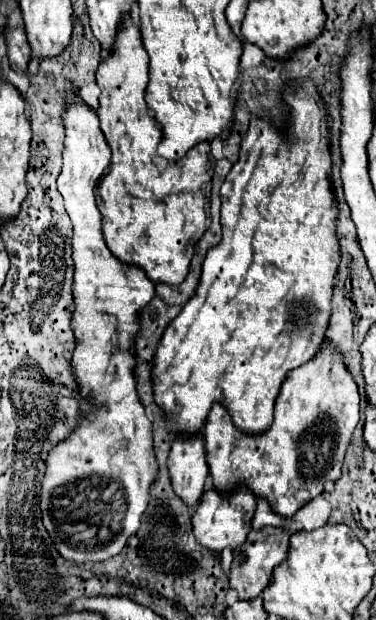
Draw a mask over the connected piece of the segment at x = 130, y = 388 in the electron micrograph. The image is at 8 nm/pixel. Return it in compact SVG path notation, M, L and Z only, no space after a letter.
M69 83L67 93L67 115L65 121L65 151L63 151L63 169L57 179L57 189L65 199L65 209L73 221L73 261L75 261L75 283L73 283L73 319L71 329L77 339L73 353L73 379L79 385L83 399L89 399L89 405L99 411L85 411L77 419L77 427L69 437L59 441L47 457L45 477L41 481L41 519L53 539L59 555L65 561L87 563L87 561L105 561L123 551L127 539L135 535L141 527L141 517L151 501L151 485L157 479L157 459L153 451L151 421L145 415L145 409L139 401L135 389L133 369L135 359L135 337L141 329L139 313L153 299L155 285L139 271L137 267L119 263L105 245L101 231L101 213L95 203L95 187L111 163L111 149L107 147L101 131L95 109L91 109L79 93Z

